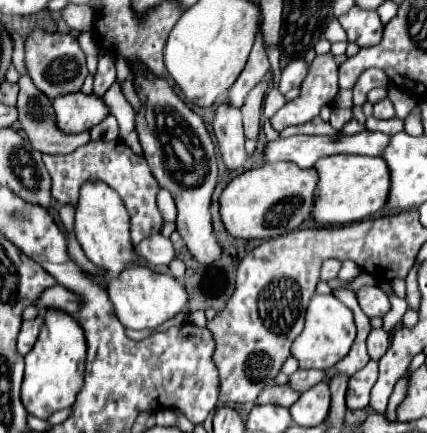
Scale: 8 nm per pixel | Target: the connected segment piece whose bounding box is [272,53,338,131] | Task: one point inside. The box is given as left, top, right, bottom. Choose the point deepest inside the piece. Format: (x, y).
(321, 85)

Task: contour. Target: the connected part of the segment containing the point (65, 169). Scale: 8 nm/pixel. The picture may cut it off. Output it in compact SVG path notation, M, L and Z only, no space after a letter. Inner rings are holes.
M92 141L68 155L44 155L44 165L52 179L52 197L58 205L72 205L78 203L78 193L82 183L86 181L104 181L112 187L124 201L130 219L132 219L132 243L138 245L142 239L160 233L164 219L156 207L158 183L142 155L136 155L124 141Z

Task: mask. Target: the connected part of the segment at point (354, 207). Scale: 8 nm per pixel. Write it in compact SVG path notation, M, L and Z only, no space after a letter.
M332 155L318 159L314 169L318 171L318 187L314 195L312 219L324 225L344 225L362 221L376 211L382 211L388 199L388 167L380 157L360 155Z

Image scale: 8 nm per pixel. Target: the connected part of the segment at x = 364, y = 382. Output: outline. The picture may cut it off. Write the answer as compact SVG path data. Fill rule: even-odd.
M368 361L364 369L360 369L352 379L348 381L346 391L346 407L348 409L364 409L370 401L370 389L378 379L378 363Z

